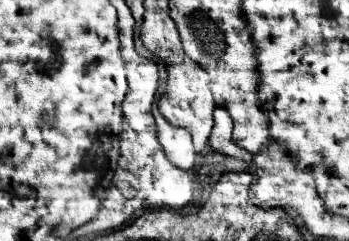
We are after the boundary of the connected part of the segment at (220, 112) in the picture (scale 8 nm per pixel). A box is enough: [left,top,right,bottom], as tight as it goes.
[210,106,252,162]

